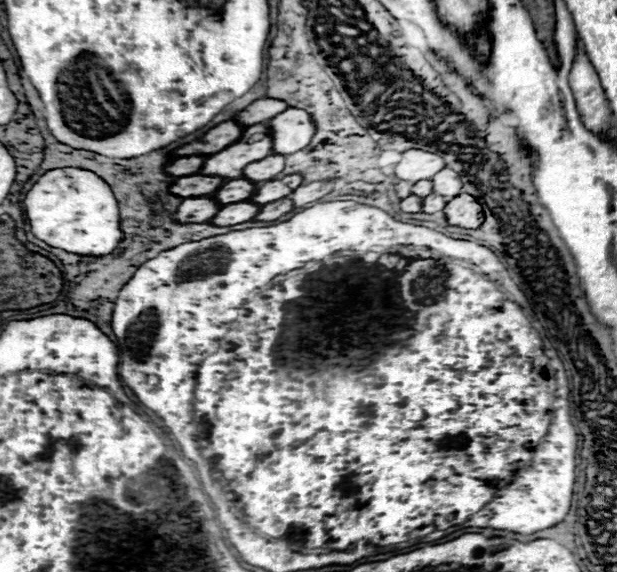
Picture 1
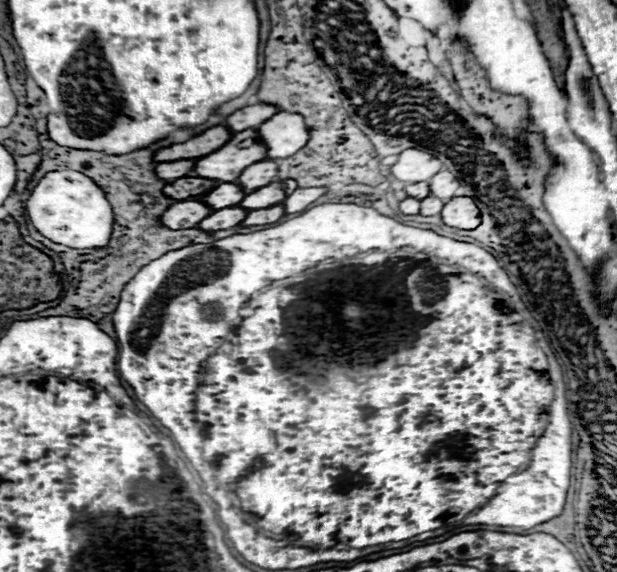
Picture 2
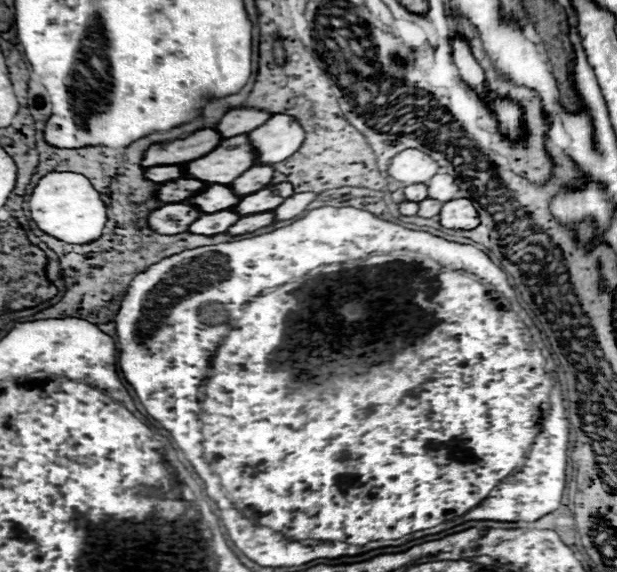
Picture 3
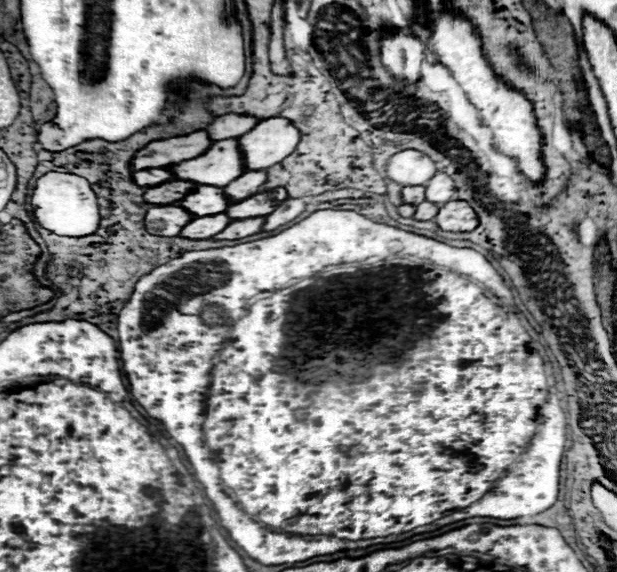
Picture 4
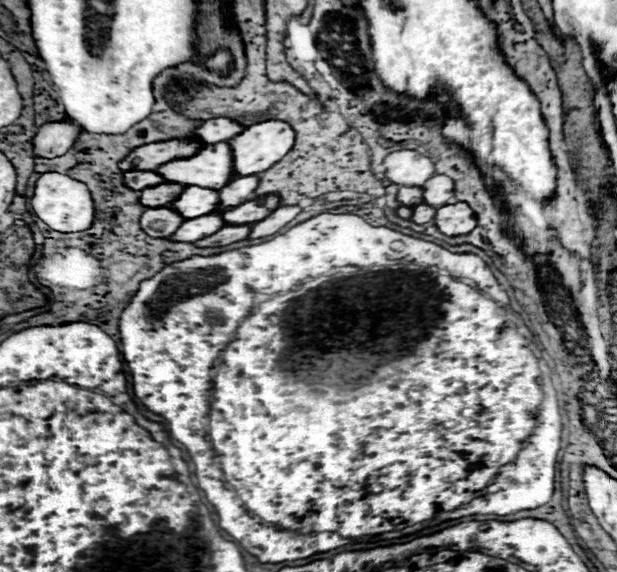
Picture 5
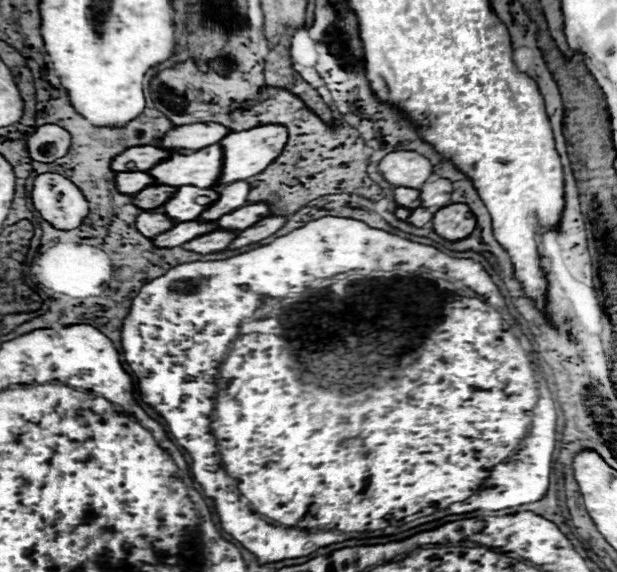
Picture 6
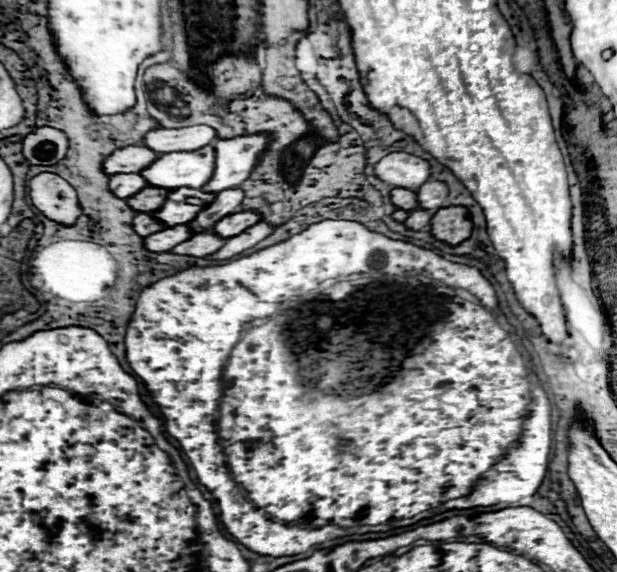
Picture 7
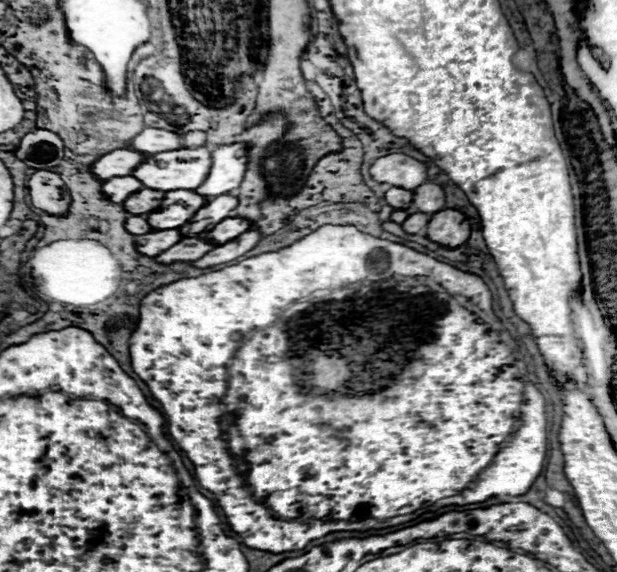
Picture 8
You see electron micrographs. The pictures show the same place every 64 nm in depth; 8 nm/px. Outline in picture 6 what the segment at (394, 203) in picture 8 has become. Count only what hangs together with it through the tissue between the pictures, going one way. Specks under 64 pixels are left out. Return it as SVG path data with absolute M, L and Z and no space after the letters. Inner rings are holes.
M396 188L394 190L394 200L396 200L398 206L410 208L410 210L414 210L422 204L420 190L416 190L416 188Z

